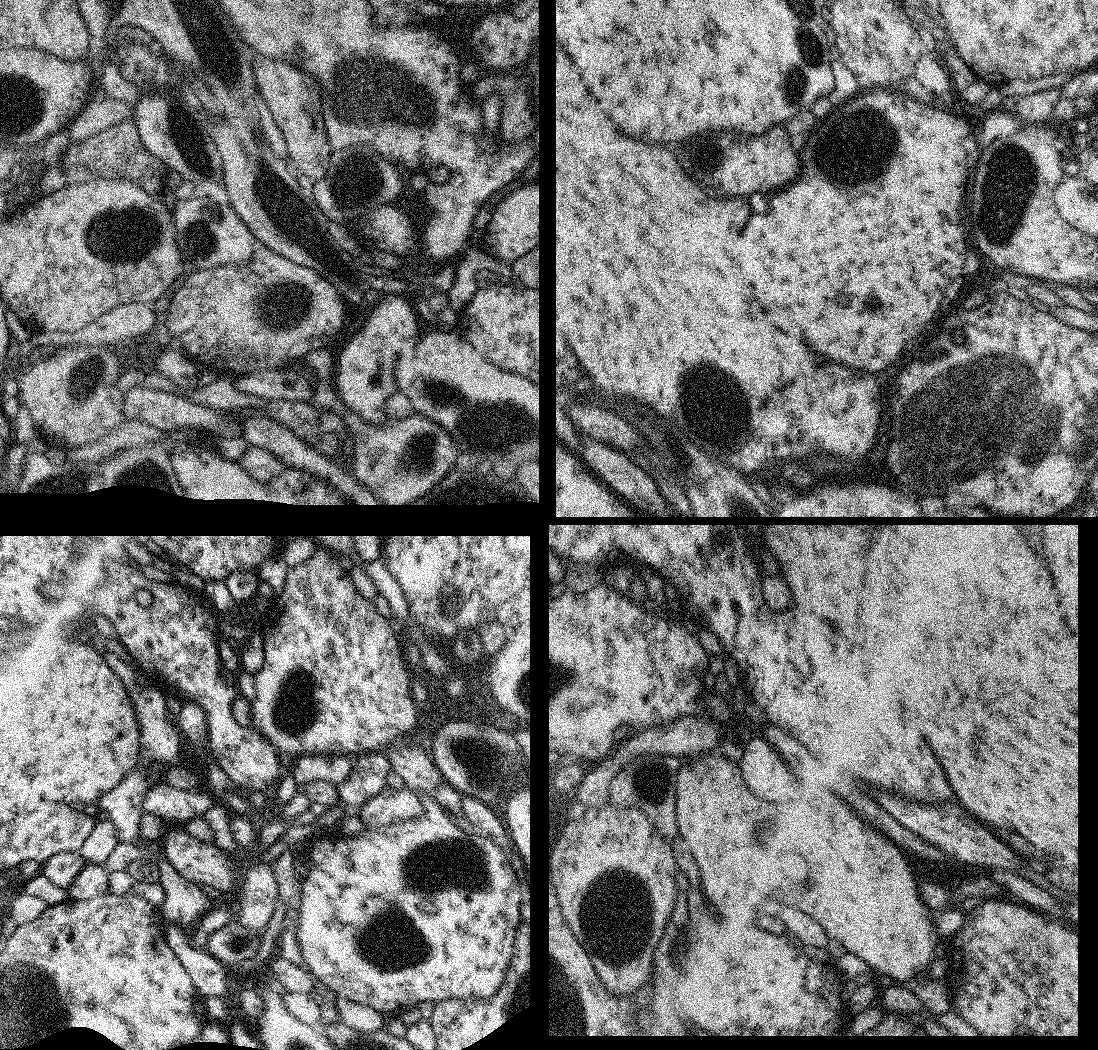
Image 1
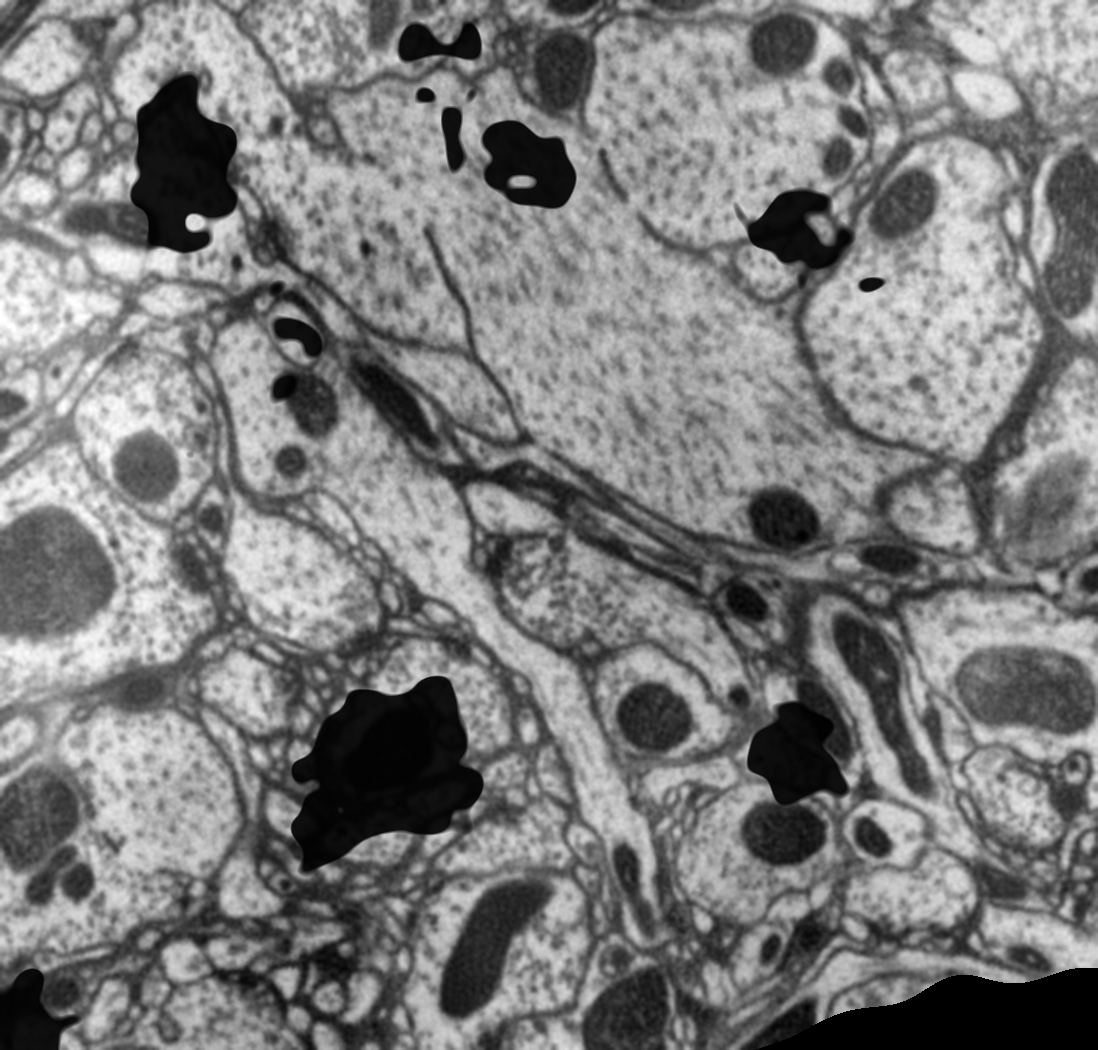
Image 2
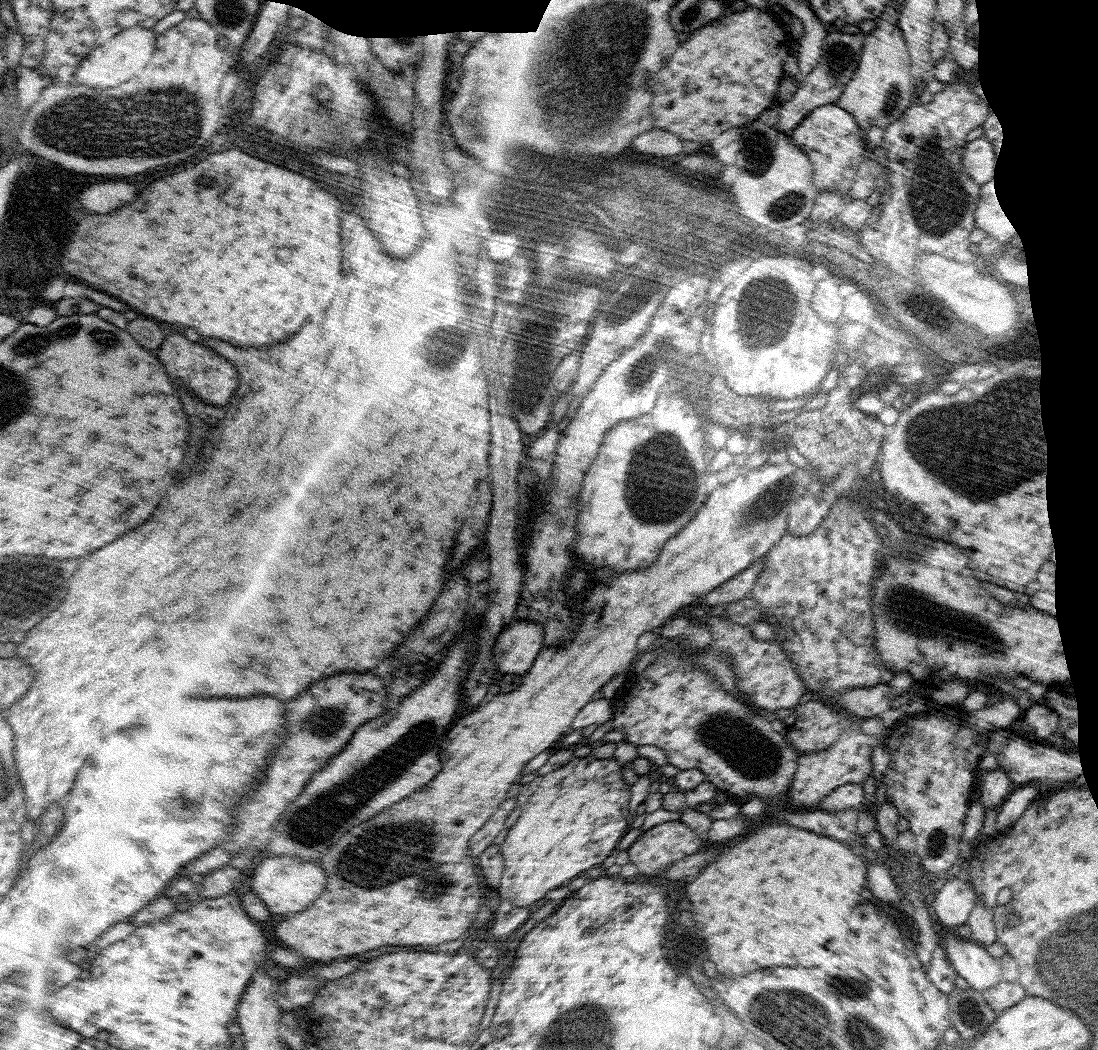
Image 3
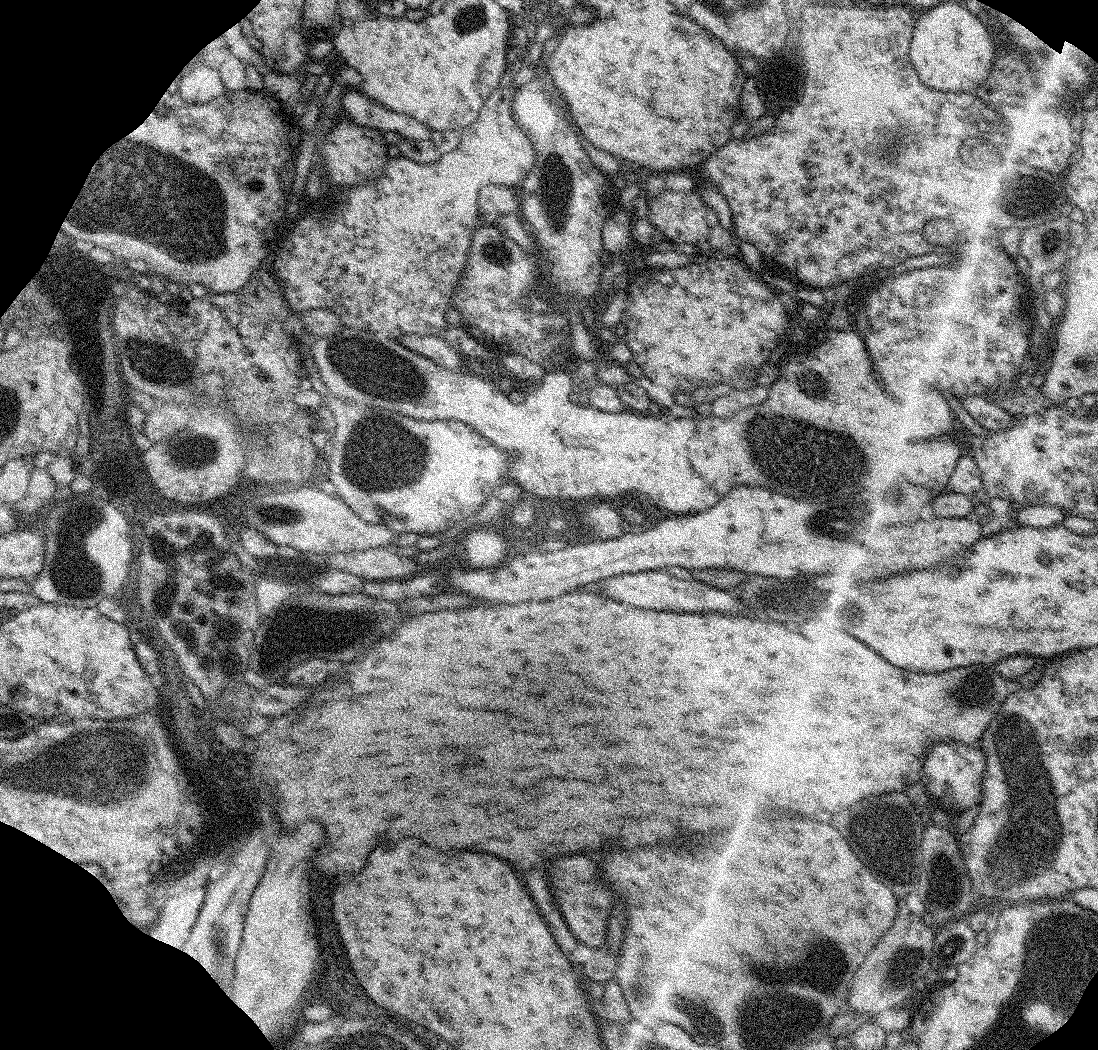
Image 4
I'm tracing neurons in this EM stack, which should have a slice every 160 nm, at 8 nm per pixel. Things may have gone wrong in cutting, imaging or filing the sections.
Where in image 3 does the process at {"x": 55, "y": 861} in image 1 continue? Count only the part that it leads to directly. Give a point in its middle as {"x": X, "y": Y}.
{"x": 953, "y": 904}

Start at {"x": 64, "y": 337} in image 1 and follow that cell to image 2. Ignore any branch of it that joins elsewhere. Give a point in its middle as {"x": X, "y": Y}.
{"x": 793, "y": 906}

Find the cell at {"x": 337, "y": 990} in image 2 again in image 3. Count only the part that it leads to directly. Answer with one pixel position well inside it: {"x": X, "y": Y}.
{"x": 994, "y": 787}

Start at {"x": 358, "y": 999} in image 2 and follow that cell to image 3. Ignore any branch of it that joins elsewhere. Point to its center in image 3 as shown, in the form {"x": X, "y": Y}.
{"x": 1026, "y": 761}

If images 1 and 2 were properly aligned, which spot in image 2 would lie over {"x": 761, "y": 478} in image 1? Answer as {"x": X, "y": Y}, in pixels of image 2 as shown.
{"x": 838, "y": 574}

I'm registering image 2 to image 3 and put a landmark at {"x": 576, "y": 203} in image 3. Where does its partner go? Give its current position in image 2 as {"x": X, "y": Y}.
{"x": 920, "y": 673}

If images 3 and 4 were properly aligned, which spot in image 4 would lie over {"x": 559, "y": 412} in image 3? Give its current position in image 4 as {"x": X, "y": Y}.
{"x": 390, "y": 570}

